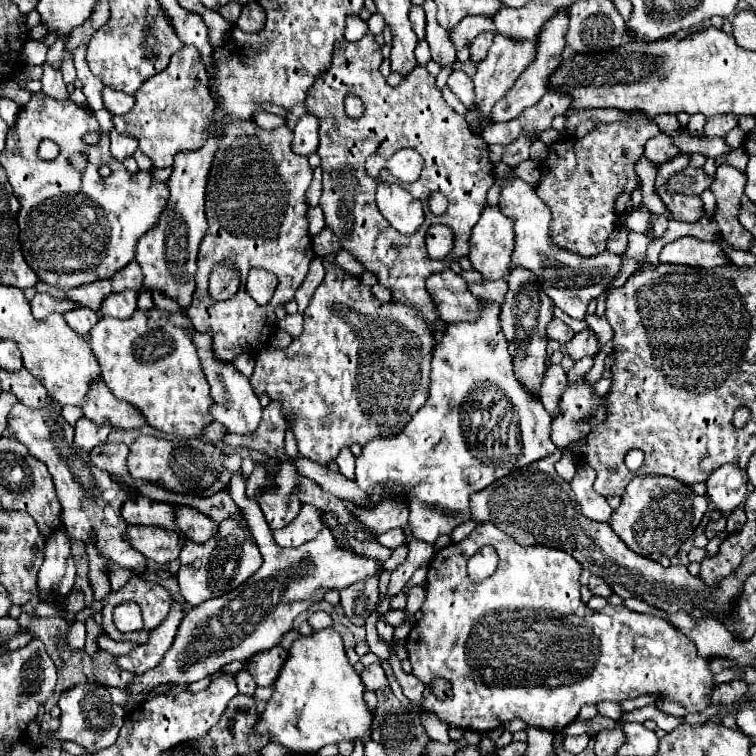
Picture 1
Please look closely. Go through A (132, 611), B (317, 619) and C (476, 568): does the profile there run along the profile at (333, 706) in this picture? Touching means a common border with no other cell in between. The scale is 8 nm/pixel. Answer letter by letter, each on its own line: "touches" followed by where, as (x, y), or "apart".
A: apart
B: touches (322, 628)
C: apart

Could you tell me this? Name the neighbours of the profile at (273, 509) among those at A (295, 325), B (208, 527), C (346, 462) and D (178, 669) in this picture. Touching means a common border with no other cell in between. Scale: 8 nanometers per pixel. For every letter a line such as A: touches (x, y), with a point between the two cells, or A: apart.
A: apart
B: apart
C: apart
D: touches (264, 516)

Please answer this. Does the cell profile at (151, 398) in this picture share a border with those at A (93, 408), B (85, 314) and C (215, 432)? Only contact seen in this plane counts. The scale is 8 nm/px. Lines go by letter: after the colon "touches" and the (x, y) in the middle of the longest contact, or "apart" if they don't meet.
A: touches (122, 399)
B: touches (93, 326)
C: touches (206, 427)

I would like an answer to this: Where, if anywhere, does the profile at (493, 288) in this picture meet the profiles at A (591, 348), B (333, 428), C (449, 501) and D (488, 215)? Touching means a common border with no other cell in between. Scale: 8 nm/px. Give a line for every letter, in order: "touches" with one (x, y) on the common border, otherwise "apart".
A: apart
B: apart
C: touches (490, 300)
D: touches (495, 280)

